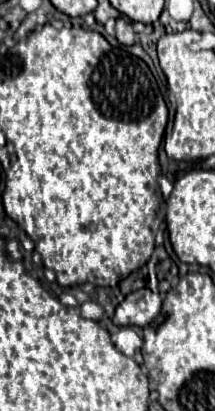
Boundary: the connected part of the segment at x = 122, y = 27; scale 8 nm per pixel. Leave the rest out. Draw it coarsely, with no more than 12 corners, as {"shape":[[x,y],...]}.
{"shape":[[124,17],[116,19],[116,39],[134,45],[136,33]]}

